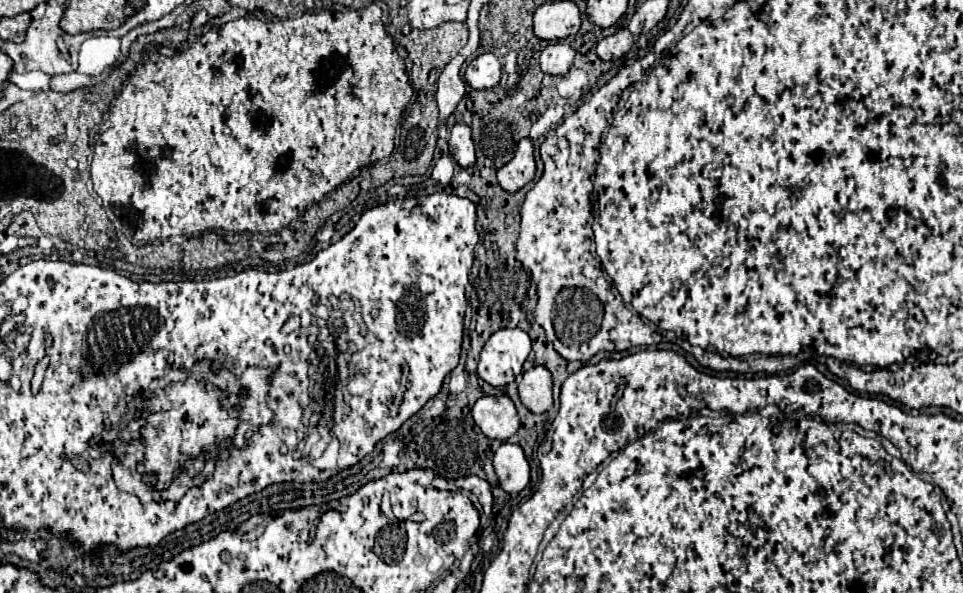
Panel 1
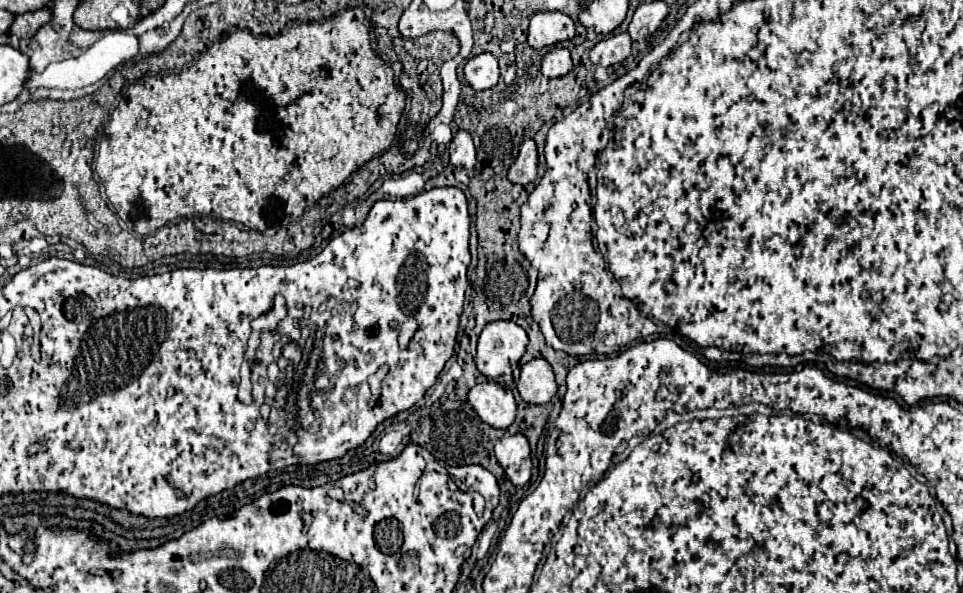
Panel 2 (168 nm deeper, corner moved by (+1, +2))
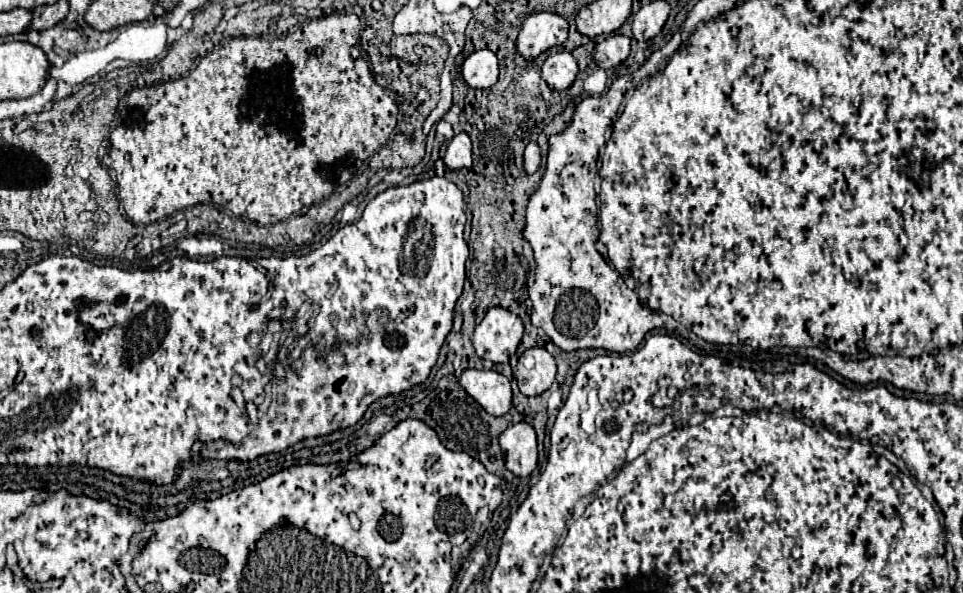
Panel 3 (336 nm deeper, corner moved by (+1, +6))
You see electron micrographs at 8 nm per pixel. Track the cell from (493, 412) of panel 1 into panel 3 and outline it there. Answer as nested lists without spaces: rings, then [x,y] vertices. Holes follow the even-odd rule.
[[[465,370],[459,376],[459,382],[467,390],[467,394],[471,398],[475,398],[475,402],[485,412],[489,412],[493,416],[505,416],[511,410],[511,382],[503,374],[497,374],[493,370],[489,370],[489,372],[487,370]]]

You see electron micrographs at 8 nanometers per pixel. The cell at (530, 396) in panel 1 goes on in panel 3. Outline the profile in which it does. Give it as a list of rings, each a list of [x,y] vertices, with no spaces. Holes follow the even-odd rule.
[[[529,348],[519,356],[515,380],[525,396],[539,396],[555,382],[557,366],[545,348]]]

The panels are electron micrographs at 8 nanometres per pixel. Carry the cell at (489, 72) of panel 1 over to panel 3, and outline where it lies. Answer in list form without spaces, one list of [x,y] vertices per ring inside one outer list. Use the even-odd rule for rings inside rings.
[[[477,50],[465,58],[461,74],[471,88],[491,88],[497,82],[497,56],[491,50]]]

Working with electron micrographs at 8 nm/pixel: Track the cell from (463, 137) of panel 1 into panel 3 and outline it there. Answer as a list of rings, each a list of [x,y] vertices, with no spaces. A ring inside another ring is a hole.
[[[459,132],[447,146],[445,158],[443,162],[447,164],[447,168],[451,170],[461,170],[461,168],[471,168],[473,164],[473,156],[471,156],[471,138],[467,136],[467,132]]]

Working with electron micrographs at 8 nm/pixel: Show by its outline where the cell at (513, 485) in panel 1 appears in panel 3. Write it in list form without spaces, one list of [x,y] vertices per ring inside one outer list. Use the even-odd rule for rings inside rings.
[[[527,422],[511,424],[501,436],[499,446],[505,456],[505,466],[519,478],[529,476],[537,466],[537,436]]]

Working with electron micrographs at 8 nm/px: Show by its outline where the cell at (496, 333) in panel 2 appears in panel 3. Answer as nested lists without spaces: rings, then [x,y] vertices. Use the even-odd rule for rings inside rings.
[[[491,308],[473,332],[473,346],[481,360],[507,364],[523,338],[523,322],[505,308]]]

